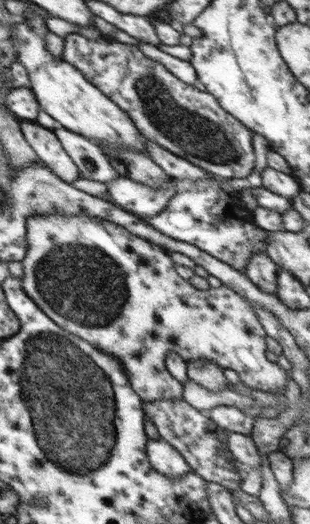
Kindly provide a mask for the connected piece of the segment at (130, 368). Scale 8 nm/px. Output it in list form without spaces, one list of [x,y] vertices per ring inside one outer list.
[[[39,213],[32,214],[26,221],[26,238],[27,238],[27,253],[21,263],[24,267],[24,275],[20,278],[24,292],[43,310],[45,315],[48,315],[59,327],[63,327],[65,331],[85,339],[91,345],[97,345],[99,351],[107,353],[119,361],[124,367],[126,376],[131,383],[131,388],[139,395],[143,402],[151,403],[157,399],[171,399],[171,401],[183,400],[183,386],[179,381],[173,379],[173,376],[166,368],[166,357],[169,351],[175,351],[186,361],[196,360],[197,358],[205,358],[212,362],[218,363],[223,369],[233,369],[241,378],[241,382],[249,389],[257,389],[263,392],[284,393],[287,389],[287,371],[281,368],[277,362],[267,360],[265,353],[268,347],[266,344],[266,331],[261,325],[257,314],[253,311],[249,301],[245,301],[243,296],[240,296],[230,287],[219,286],[217,288],[209,288],[201,290],[195,288],[189,280],[183,279],[177,272],[176,267],[169,256],[169,252],[152,244],[146,239],[141,239],[138,235],[133,235],[124,227],[115,225],[105,219],[79,215],[65,215],[64,213],[53,213],[43,215]]]

